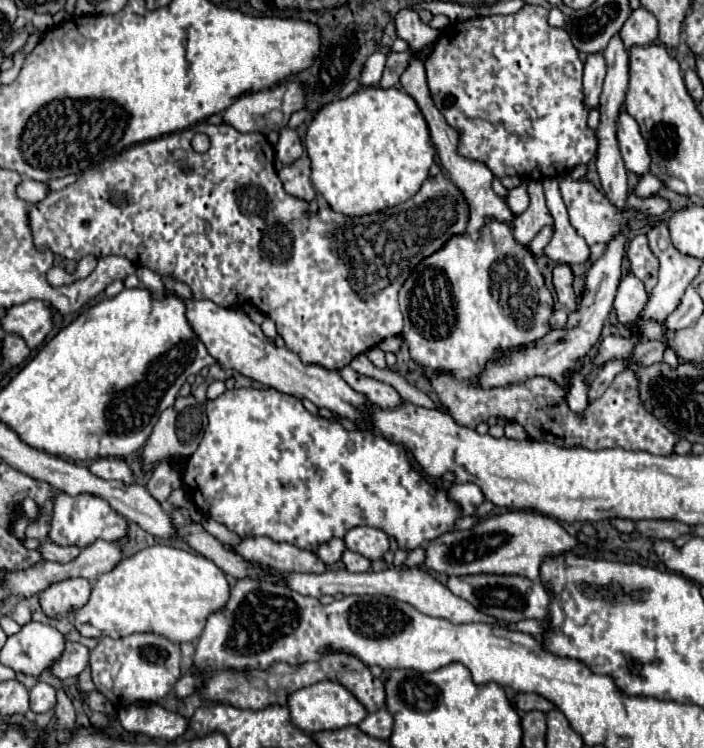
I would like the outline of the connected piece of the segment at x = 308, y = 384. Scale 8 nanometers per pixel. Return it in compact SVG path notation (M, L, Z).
M186 300L186 316L198 338L204 342L208 354L218 362L220 368L236 370L250 380L256 380L268 388L276 388L278 392L296 398L308 398L320 408L328 408L338 416L354 420L358 426L366 426L362 422L364 410L360 410L366 406L366 398L362 394L354 392L338 372L318 364L304 364L296 352L276 346L244 312L222 308L210 300Z

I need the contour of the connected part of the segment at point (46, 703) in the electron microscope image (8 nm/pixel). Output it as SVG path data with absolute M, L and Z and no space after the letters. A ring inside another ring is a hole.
M38 682L30 690L30 710L48 712L48 710L54 708L54 704L56 704L56 690L50 684Z

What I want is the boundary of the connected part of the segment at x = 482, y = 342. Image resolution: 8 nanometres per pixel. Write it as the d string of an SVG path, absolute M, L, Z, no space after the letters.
M488 224L482 230L478 242L474 242L468 234L454 236L440 252L422 260L400 290L400 310L404 314L402 336L410 346L412 360L430 380L440 404L444 404L450 410L452 418L466 428L476 428L480 422L496 416L520 424L532 440L550 442L562 448L624 448L644 450L660 456L672 456L674 446L680 442L680 436L668 432L668 428L664 428L664 424L656 420L656 416L652 416L644 408L644 404L640 404L640 382L632 370L618 374L608 390L598 400L590 402L582 414L576 414L568 408L568 386L560 386L546 376L534 376L526 382L500 388L480 386L478 378L484 372L486 364L492 360L498 362L498 356L506 354L510 348L518 348L544 338L550 332L550 316L554 312L554 298L544 284L544 276L538 270L532 252L528 252L526 246L518 244L512 238L512 228L508 224Z

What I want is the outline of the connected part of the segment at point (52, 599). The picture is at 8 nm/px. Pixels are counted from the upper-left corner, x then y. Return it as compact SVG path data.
M72 578L62 580L60 584L50 584L44 592L40 592L40 604L42 610L48 616L56 614L68 614L74 608L80 608L90 598L90 582L84 578Z

